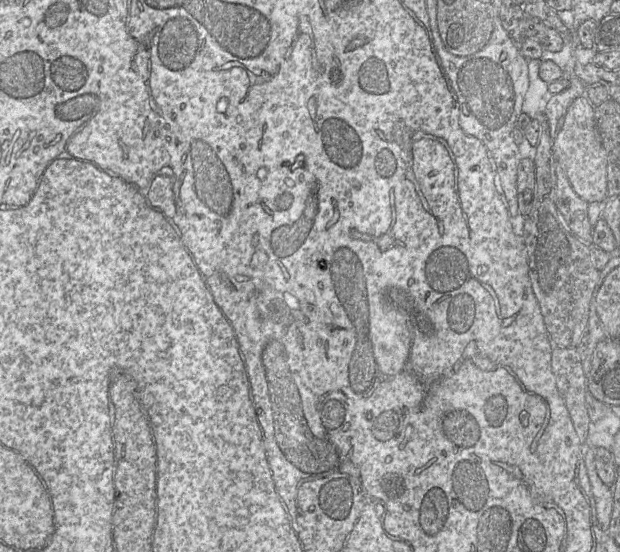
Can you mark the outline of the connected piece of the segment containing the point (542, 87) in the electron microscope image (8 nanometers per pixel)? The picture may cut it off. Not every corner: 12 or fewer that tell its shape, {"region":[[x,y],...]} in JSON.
{"region":[[528,59],[529,87],[522,112],[545,123],[550,95],[539,76],[541,59]]}

